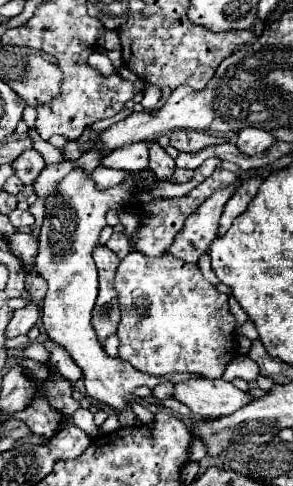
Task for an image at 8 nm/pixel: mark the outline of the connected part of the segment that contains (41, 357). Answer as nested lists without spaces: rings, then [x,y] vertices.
[[[35,341],[35,343],[31,343],[31,345],[23,351],[23,357],[35,359],[35,361],[39,361],[39,363],[47,363],[47,361],[49,361],[49,349],[43,347],[43,343]]]

